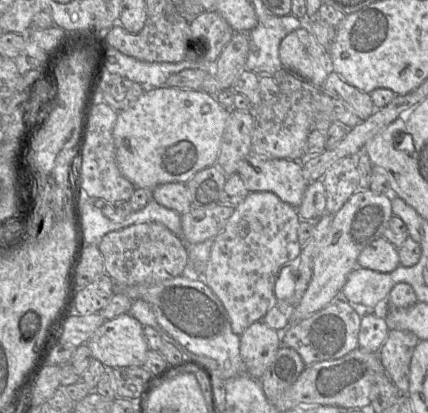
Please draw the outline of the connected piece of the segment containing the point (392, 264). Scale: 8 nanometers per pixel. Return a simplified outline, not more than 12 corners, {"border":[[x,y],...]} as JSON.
{"border":[[383,236],[358,255],[357,267],[389,273],[398,249]]}

